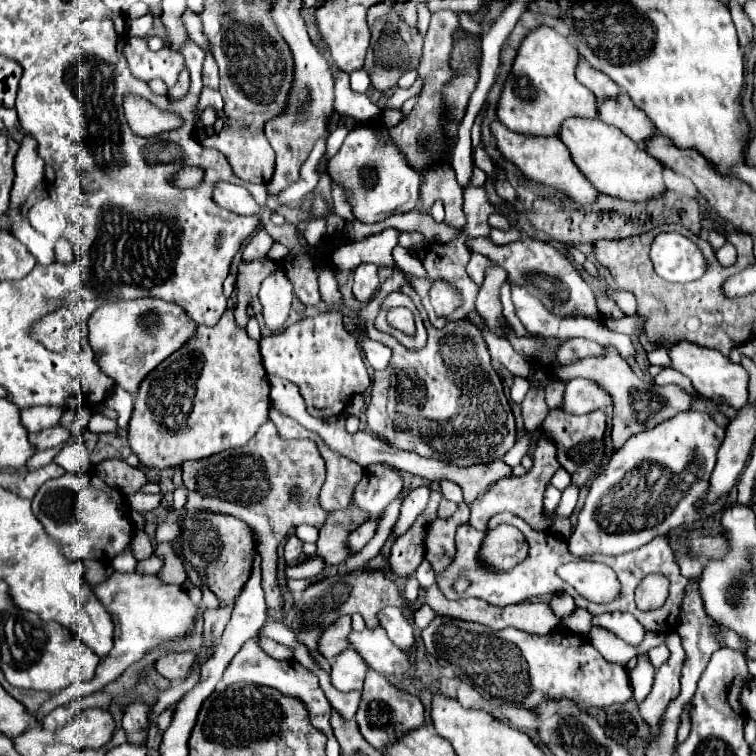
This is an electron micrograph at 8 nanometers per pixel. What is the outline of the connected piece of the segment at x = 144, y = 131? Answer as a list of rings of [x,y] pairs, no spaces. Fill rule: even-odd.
[[[126,96],[123,109],[130,128],[140,136],[154,136],[158,132],[178,128],[180,124],[176,116],[158,110],[150,102],[136,98],[136,96]]]

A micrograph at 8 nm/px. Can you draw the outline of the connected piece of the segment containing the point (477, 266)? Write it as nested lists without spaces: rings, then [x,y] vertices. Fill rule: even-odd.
[[[472,252],[470,260],[468,260],[468,266],[466,266],[466,272],[470,274],[470,278],[476,282],[476,284],[482,284],[484,280],[484,268],[490,264],[490,260],[482,254],[476,254]]]

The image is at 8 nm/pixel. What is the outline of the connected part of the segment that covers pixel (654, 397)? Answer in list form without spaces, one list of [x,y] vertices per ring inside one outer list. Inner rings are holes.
[[[606,348],[606,356],[604,358],[584,358],[580,362],[574,362],[570,366],[562,366],[554,370],[556,374],[550,376],[550,372],[542,372],[540,368],[532,368],[530,372],[530,382],[534,386],[546,386],[550,380],[572,380],[576,376],[584,376],[590,380],[596,380],[614,400],[614,418],[612,418],[612,446],[614,450],[618,450],[630,436],[634,436],[636,432],[642,432],[646,426],[652,424],[652,428],[656,424],[660,424],[662,420],[668,420],[672,416],[676,416],[682,410],[688,410],[694,404],[694,398],[690,394],[686,394],[682,388],[668,384],[668,386],[656,386],[656,384],[646,384],[642,382],[632,368],[626,364],[626,360],[618,354],[616,348]]]

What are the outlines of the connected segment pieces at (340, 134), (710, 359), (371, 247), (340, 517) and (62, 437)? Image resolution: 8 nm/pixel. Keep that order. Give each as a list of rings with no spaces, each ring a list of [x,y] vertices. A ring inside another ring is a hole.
[[[336,126],[336,130],[330,134],[330,140],[328,140],[328,154],[334,154],[342,146],[346,134],[348,134],[348,130],[344,126]]]
[[[678,342],[670,348],[668,352],[670,356],[670,366],[672,370],[678,370],[680,374],[688,376],[692,386],[706,398],[718,402],[724,400],[726,404],[734,406],[734,408],[742,408],[748,400],[748,374],[740,364],[732,364],[728,358],[722,356],[722,352],[714,350],[714,348],[702,348],[698,344],[690,344],[690,342]]]
[[[386,228],[374,236],[364,238],[362,242],[346,242],[332,252],[332,264],[344,270],[350,270],[362,262],[374,262],[378,266],[394,264],[392,248],[396,240],[398,240],[398,230]]]
[[[348,504],[346,510],[328,512],[326,524],[320,528],[320,538],[316,542],[318,556],[326,558],[326,566],[344,564],[350,552],[344,550],[346,536],[350,530],[360,526],[368,518],[368,512],[356,504]]]
[[[54,426],[54,428],[46,428],[46,430],[40,430],[36,434],[30,434],[30,444],[34,446],[34,450],[48,450],[48,448],[54,448],[58,444],[64,444],[66,440],[70,438],[70,434],[60,428],[60,426]]]

